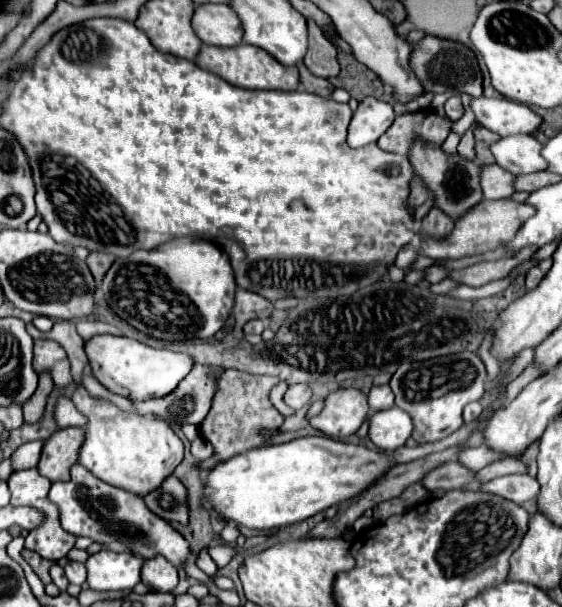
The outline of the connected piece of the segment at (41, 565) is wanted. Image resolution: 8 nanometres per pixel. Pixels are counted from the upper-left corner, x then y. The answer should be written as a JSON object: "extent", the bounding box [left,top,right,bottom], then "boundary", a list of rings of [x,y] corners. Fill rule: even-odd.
{"extent":[21,549,51,585],"boundary":[[[23,549],[23,551],[21,551],[21,555],[23,555],[23,559],[31,565],[31,569],[37,573],[37,577],[43,581],[43,585],[51,583],[51,577],[49,577],[51,561],[41,559],[41,555],[37,555],[35,551],[29,551],[29,549]]]}

